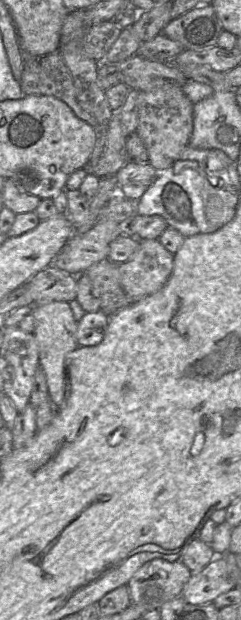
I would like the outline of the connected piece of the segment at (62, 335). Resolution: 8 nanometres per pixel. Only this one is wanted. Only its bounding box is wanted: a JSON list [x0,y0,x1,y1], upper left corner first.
[34,301,78,405]

